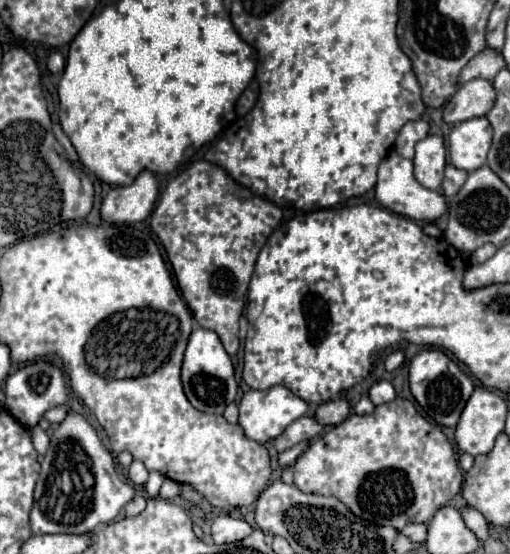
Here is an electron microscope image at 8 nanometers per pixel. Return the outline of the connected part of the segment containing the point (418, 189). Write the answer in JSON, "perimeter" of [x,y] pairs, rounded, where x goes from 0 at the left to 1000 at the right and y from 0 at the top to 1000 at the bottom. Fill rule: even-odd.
{"perimeter":[[[765,273],[761,283],[753,283],[741,301],[741,327],[737,327],[733,348],[737,348],[737,363],[749,374],[812,399],[839,403],[839,399],[855,399],[867,384],[875,384],[871,356],[859,345],[843,345],[827,338],[824,330],[816,330],[812,312],[808,312],[808,291],[792,287],[788,280],[776,280],[773,273]]]}

